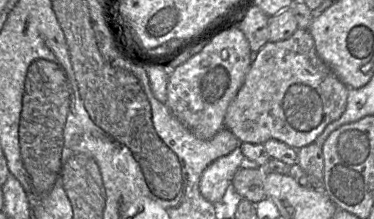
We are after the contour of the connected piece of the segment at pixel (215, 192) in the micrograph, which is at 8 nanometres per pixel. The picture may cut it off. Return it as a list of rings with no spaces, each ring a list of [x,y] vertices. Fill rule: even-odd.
[[[239,147],[231,153],[213,161],[202,173],[199,189],[211,203],[220,201],[226,189],[232,185],[233,177],[245,158]]]

